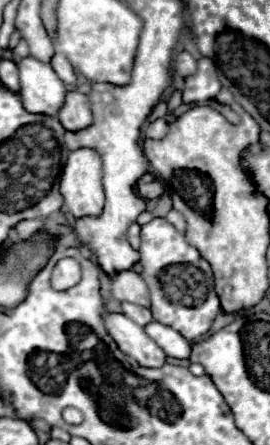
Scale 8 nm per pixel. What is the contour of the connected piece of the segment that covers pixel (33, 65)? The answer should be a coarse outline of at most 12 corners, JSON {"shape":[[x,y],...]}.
{"shape":[[35,57],[19,61],[19,99],[57,115],[67,87]]}

